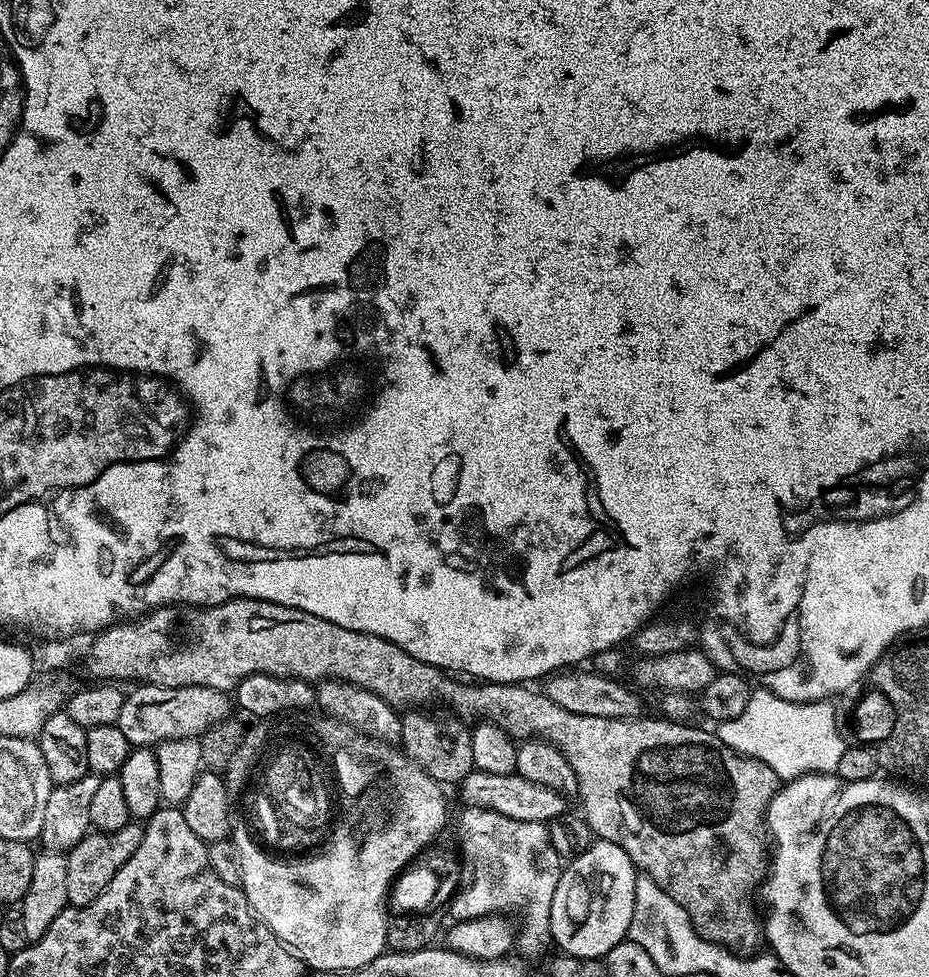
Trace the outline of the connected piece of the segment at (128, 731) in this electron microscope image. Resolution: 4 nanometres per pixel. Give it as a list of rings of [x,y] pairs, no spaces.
[[[140,684],[133,692],[129,691],[122,702],[122,714],[118,714],[117,726],[126,734],[126,738],[137,748],[147,748],[167,740],[195,740],[203,736],[207,728],[213,728],[229,719],[234,704],[229,693],[219,692],[206,686],[158,686],[157,684]]]

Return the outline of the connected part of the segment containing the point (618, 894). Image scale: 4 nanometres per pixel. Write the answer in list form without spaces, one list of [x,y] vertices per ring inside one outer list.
[[[596,838],[583,854],[576,857],[561,871],[558,890],[554,890],[554,902],[550,906],[551,943],[560,947],[566,956],[583,960],[599,960],[607,957],[618,942],[622,942],[630,930],[630,918],[634,918],[634,890],[638,869],[632,863],[630,854],[614,842]]]

